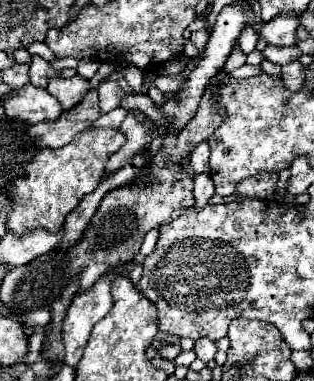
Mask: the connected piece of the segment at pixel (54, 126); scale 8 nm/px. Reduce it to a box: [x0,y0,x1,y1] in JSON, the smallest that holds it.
[29,89,101,147]

